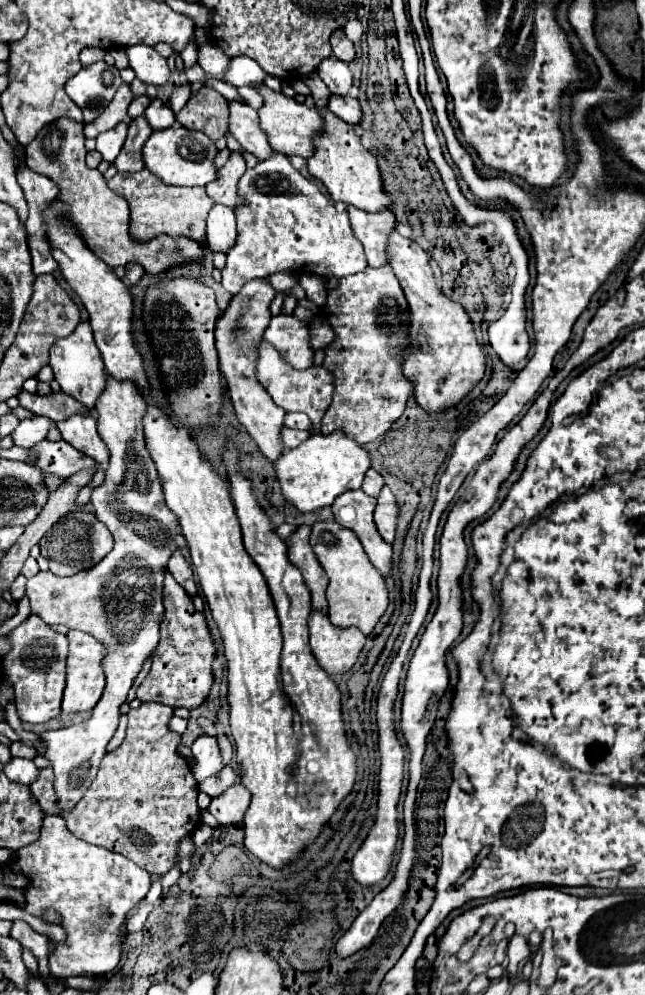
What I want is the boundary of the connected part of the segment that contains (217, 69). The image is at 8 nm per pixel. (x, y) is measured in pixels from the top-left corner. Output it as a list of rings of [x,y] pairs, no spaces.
[[[208,41],[208,43],[202,45],[200,51],[198,51],[198,63],[200,63],[200,67],[202,67],[206,73],[214,75],[216,79],[222,77],[222,73],[224,73],[226,67],[228,67],[228,61],[230,61],[230,59],[226,57],[226,53],[222,53],[222,49],[220,49],[214,41]]]

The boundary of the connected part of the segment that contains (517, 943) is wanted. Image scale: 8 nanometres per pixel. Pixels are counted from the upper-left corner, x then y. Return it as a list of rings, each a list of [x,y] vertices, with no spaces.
[[[517,934],[513,935],[508,942],[507,958],[509,959],[508,973],[511,975],[519,975],[518,967],[519,962],[523,959],[527,959],[531,954],[531,947],[527,940],[523,936]]]

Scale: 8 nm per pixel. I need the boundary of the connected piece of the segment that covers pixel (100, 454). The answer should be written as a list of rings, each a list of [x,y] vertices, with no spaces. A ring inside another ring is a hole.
[[[90,413],[70,415],[62,423],[58,423],[58,431],[62,433],[62,439],[92,457],[98,465],[106,465],[106,457],[110,453],[106,449],[106,443],[98,435],[96,417],[92,417]]]

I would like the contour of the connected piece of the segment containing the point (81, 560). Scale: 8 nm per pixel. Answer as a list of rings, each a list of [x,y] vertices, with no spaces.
[[[72,511],[46,531],[46,537],[40,541],[40,549],[42,549],[42,557],[46,557],[50,563],[50,571],[54,575],[66,577],[78,571],[86,571],[98,561],[102,561],[106,553],[112,549],[112,543],[114,543],[112,535],[106,529],[106,525],[98,523],[98,519],[92,513]]]

